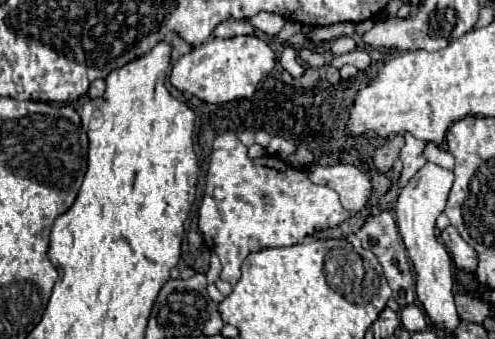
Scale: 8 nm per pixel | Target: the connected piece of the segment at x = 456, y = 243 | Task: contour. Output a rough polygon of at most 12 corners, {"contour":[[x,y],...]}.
{"contour":[[448,225],[440,233],[454,265],[474,273],[478,253]]}

